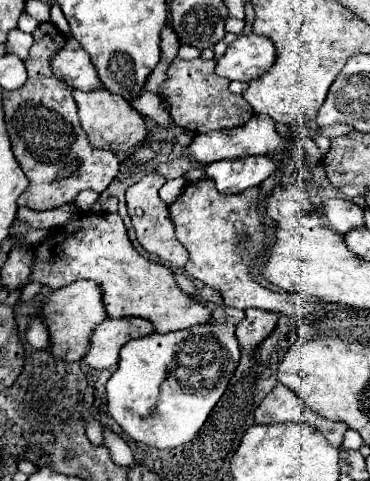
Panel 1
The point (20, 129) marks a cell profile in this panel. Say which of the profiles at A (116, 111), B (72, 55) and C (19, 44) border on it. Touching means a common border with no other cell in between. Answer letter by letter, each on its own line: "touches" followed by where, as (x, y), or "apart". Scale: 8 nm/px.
A: touches (83, 128)
B: touches (52, 69)
C: touches (30, 47)

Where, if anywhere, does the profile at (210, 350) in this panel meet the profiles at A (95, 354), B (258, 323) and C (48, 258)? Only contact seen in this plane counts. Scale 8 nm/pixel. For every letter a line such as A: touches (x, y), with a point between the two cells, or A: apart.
A: touches (127, 342)
B: touches (235, 328)
C: touches (183, 329)

